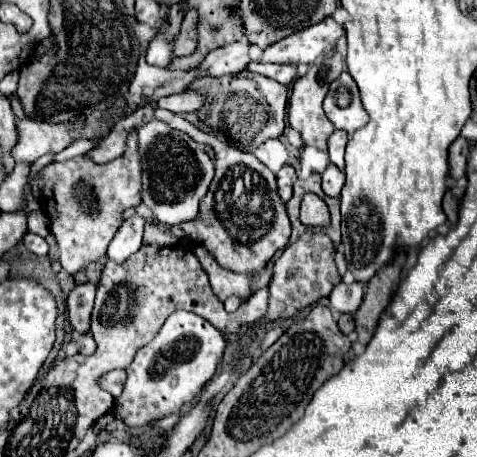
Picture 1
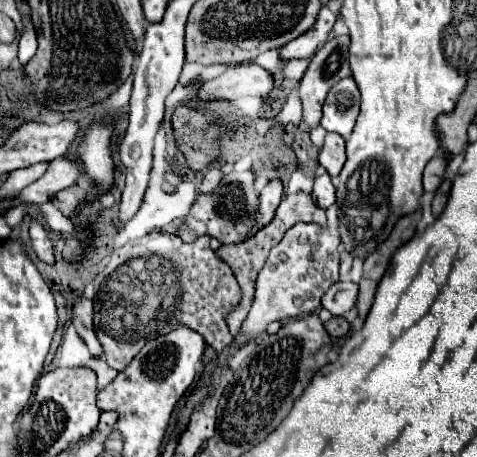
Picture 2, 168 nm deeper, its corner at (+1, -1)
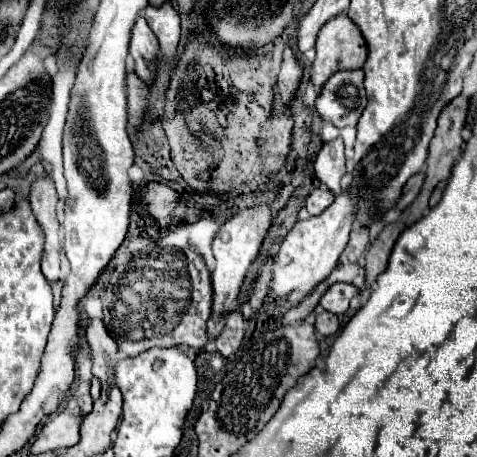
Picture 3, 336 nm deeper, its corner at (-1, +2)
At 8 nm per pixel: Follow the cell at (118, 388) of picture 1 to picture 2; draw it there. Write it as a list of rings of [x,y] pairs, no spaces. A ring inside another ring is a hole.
[[[92,357],[90,363],[88,363],[88,367],[98,375],[98,389],[104,389],[104,387],[118,375],[118,371],[112,369],[104,359],[96,359],[96,357]]]

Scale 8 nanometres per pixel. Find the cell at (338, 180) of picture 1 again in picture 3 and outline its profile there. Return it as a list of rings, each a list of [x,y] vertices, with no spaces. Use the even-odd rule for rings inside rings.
[[[318,186],[310,192],[310,196],[306,198],[306,208],[310,212],[310,216],[316,216],[320,212],[324,212],[332,202],[334,202],[334,194],[326,188],[326,186]]]

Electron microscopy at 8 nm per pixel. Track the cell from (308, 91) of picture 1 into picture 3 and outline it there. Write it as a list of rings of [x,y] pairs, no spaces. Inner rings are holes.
[[[338,14],[338,18],[328,20],[322,30],[318,32],[316,38],[316,60],[312,64],[312,72],[310,72],[310,82],[314,84],[316,92],[320,94],[322,86],[326,84],[326,78],[330,78],[330,74],[336,74],[338,70],[356,70],[362,68],[366,62],[366,44],[364,38],[358,30],[358,26],[346,18],[346,14]]]

